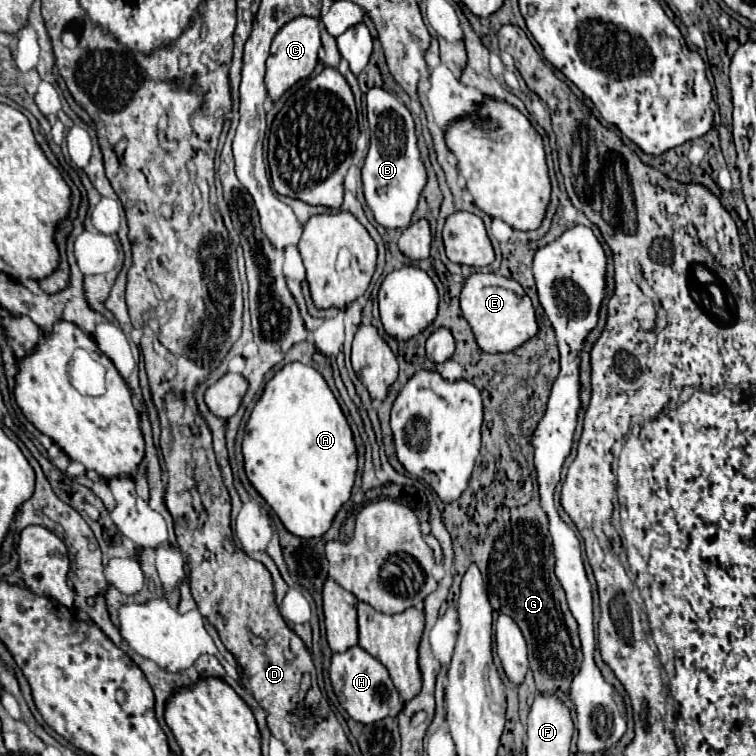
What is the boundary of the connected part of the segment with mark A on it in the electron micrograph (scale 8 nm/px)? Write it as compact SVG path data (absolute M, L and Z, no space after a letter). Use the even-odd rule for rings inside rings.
M285 364L265 384L265 390L251 410L249 422L245 426L241 452L245 474L253 488L273 508L283 526L299 538L323 536L329 530L333 516L351 496L357 472L357 448L353 442L353 434L327 382L315 368L307 364Z

